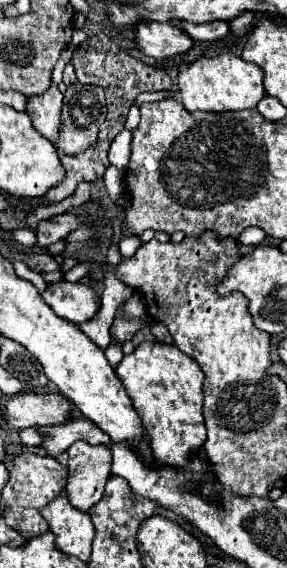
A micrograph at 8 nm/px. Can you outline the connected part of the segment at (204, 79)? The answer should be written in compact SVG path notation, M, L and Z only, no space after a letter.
M223 51L215 57L201 55L191 63L179 65L179 101L187 111L241 111L253 109L265 97L263 89L263 69L259 65L247 63L231 51Z

